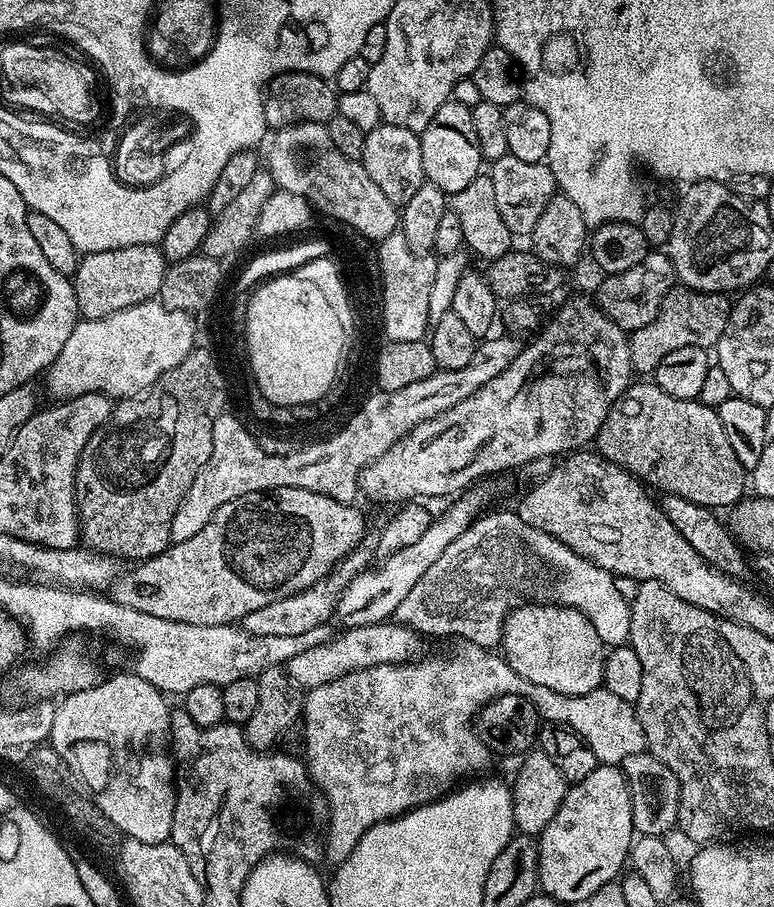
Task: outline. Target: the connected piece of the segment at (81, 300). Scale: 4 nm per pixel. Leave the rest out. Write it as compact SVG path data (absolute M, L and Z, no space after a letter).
M135 244L81 255L76 275L71 277L81 317L86 320L106 318L118 314L118 310L157 299L165 267L165 258L154 244Z

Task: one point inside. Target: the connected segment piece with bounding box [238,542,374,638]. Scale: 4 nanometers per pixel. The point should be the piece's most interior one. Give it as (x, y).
(311, 608)

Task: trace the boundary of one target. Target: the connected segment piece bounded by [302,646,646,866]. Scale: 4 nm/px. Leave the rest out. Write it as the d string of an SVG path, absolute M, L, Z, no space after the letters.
M464 646L464 649L453 660L447 660L444 656L432 656L429 660L424 659L420 658L415 662L403 664L382 664L374 665L372 668L358 669L356 672L346 673L334 681L326 682L325 685L307 689L306 695L303 697L302 727L304 729L304 754L302 759L308 765L308 772L312 775L313 782L316 783L317 788L320 789L320 793L324 795L324 799L328 802L326 843L323 859L325 861L329 860L329 865L335 866L341 864L346 858L350 858L350 850L354 850L354 846L358 846L362 834L366 834L366 830L370 830L370 826L374 826L383 820L392 820L395 816L401 816L402 813L408 812L412 808L420 808L424 804L430 804L434 800L439 800L453 786L459 785L461 782L480 774L475 774L475 772L480 772L487 766L490 753L488 747L476 737L474 721L477 712L490 702L494 702L494 698L502 698L506 694L518 694L522 698L534 702L534 706L540 712L541 721L549 724L564 724L570 730L577 732L586 742L586 746L590 746L590 750L594 750L596 759L600 764L620 766L623 765L626 758L630 758L630 754L638 754L645 751L646 745L644 735L642 734L642 722L636 713L636 705L630 702L622 702L622 698L610 694L610 690L606 690L603 686L595 688L590 694L582 694L581 696L558 694L554 690L549 690L547 686L534 686L534 682L526 682L526 678L522 678L522 674L514 674L514 670L509 666L503 655L486 648L477 648L475 646Z

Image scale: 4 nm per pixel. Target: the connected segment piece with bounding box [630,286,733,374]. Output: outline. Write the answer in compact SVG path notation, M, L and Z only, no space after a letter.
M673 286L662 298L658 314L646 326L642 326L630 336L630 354L632 367L637 373L655 373L658 362L682 346L698 346L715 349L728 325L728 316L732 313L733 301L723 292L700 292L697 288Z

